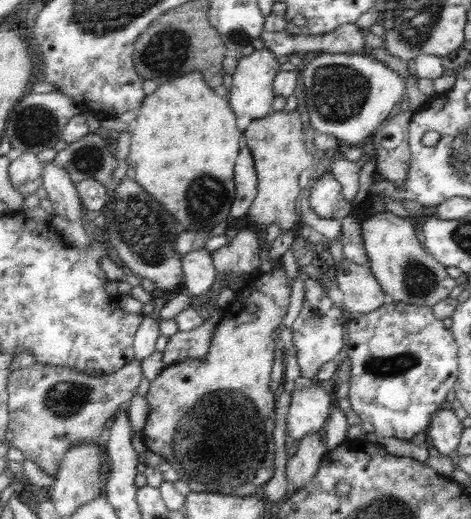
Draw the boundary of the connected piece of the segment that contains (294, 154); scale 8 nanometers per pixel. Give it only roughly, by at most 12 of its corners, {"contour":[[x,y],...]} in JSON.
{"contour":[[297,110],[253,120],[259,195],[251,220],[294,232],[304,170],[326,165],[304,144]]}

